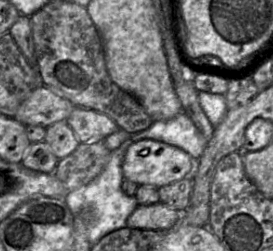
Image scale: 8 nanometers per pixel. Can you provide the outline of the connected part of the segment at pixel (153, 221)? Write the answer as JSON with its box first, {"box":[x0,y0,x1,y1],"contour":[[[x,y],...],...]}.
{"box":[127,201,181,231],"contour":[[[160,201],[152,205],[138,205],[127,219],[127,227],[168,231],[180,223],[181,213]]]}

